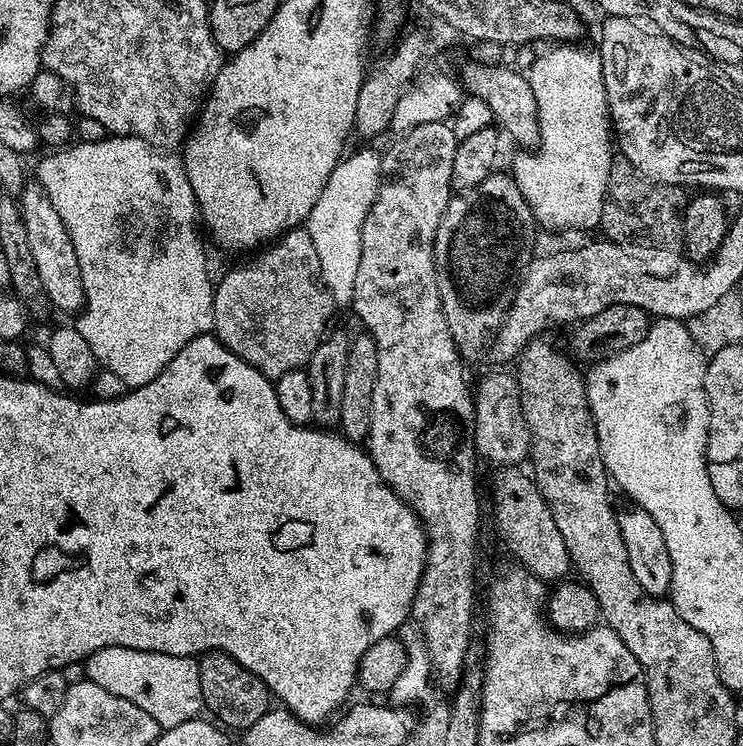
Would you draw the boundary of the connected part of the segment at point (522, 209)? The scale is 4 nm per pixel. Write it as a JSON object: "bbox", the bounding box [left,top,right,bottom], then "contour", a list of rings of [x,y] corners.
{"bbox":[434,171,538,362],"contour":[[[507,171],[491,172],[478,186],[453,195],[449,200],[434,242],[434,262],[442,298],[442,314],[446,314],[446,326],[454,338],[461,360],[471,362],[483,352],[485,355],[521,287],[524,269],[528,261],[533,259],[532,243],[536,240],[536,234],[538,227],[530,206],[522,196],[522,191],[518,190],[515,178]]]}

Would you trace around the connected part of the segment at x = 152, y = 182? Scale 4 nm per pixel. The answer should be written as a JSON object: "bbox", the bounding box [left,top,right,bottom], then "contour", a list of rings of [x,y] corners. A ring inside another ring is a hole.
{"bbox":[35,136,214,400],"contour":[[[113,136],[100,142],[73,143],[67,148],[62,148],[48,154],[48,157],[36,168],[35,179],[40,187],[44,189],[54,210],[58,212],[59,218],[70,234],[74,244],[74,251],[78,258],[78,267],[81,270],[81,284],[84,291],[84,305],[80,308],[74,320],[74,327],[82,338],[86,338],[90,350],[94,350],[94,358],[99,367],[103,370],[97,371],[94,377],[94,385],[98,391],[99,399],[113,400],[123,396],[129,389],[138,386],[146,386],[190,342],[199,336],[209,335],[213,331],[212,323],[214,314],[212,313],[212,293],[214,291],[213,277],[208,277],[208,260],[204,257],[204,244],[200,241],[201,229],[198,227],[198,209],[196,207],[196,195],[190,186],[190,178],[186,178],[183,159],[179,155],[173,154],[168,150],[154,148],[152,145],[139,140],[137,136]]]}

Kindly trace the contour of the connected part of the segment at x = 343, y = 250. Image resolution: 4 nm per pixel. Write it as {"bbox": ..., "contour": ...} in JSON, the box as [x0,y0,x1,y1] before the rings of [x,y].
{"bbox":[306,148,381,305],"contour":[[[372,148],[349,151],[334,166],[314,210],[310,210],[306,227],[318,254],[320,283],[330,295],[333,305],[351,305],[354,298],[354,278],[358,275],[358,258],[362,258],[362,226],[366,214],[380,189],[381,153]]]}

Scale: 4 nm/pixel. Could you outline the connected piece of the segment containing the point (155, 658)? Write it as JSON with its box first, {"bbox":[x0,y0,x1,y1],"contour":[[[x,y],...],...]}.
{"bbox":[83,646,205,729],"contour":[[[106,646],[83,661],[83,675],[94,686],[134,702],[146,710],[160,729],[182,726],[182,722],[197,719],[205,711],[200,689],[200,661],[194,656],[175,656],[150,650],[130,650],[126,646]]]}

